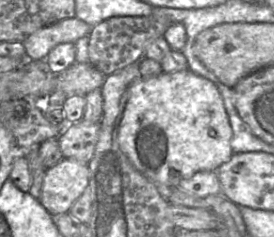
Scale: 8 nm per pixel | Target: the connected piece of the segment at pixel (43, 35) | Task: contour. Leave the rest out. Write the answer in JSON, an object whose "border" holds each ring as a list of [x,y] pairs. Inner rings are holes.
{"border":[[[75,17],[42,27],[22,42],[26,51],[26,60],[45,60],[56,45],[75,43],[79,38],[88,36],[90,31],[89,24]]]}

